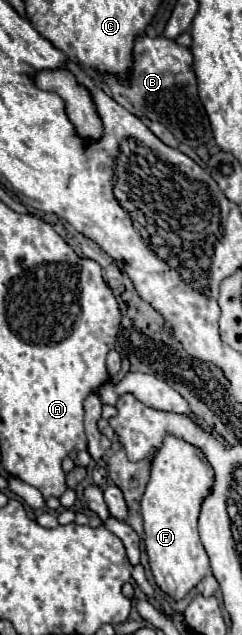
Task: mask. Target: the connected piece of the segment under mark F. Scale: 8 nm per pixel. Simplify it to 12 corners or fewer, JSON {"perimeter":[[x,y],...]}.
{"perimeter":[[167,433],[141,515],[153,577],[173,599],[209,573],[201,503],[215,473]]}

